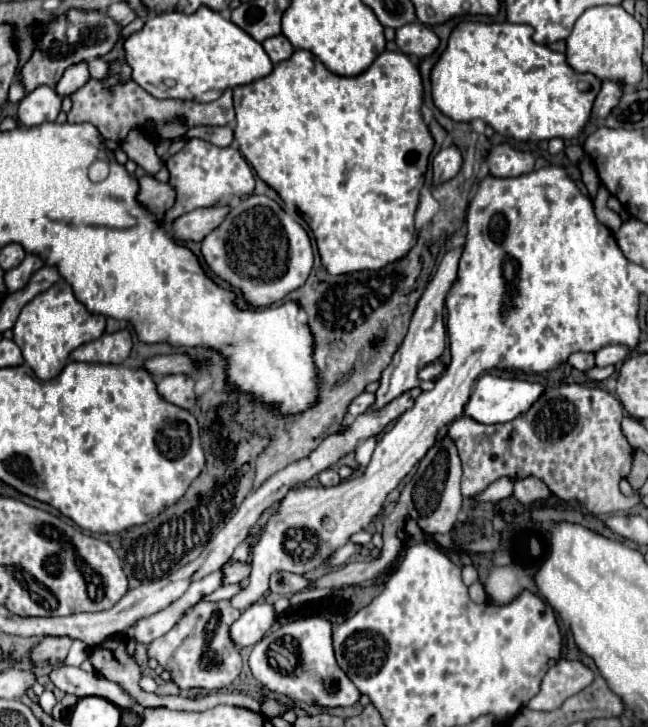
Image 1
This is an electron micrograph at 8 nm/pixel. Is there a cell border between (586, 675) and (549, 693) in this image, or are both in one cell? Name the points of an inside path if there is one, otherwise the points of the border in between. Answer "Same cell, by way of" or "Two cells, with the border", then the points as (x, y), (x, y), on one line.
Same cell, by way of (567, 691)

